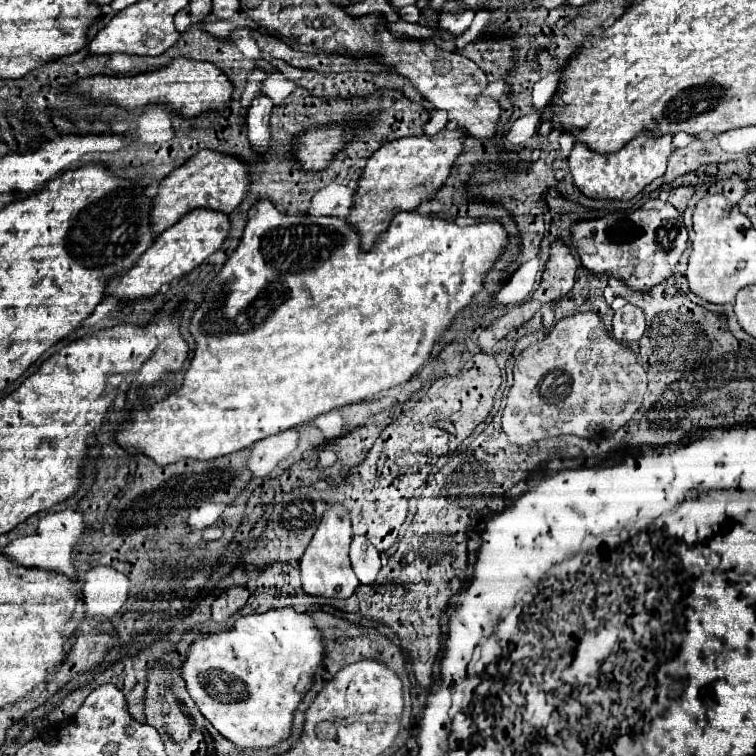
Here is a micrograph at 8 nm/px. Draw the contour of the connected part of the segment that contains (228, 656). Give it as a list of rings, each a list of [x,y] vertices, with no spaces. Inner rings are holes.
[[[280,608],[268,610],[264,614],[240,616],[228,632],[198,636],[186,652],[180,674],[202,716],[224,738],[242,748],[266,748],[290,736],[292,714],[300,704],[304,692],[312,686],[314,670],[320,666],[320,662],[322,638],[318,638],[318,630],[314,630],[310,614],[296,612],[294,608]]]

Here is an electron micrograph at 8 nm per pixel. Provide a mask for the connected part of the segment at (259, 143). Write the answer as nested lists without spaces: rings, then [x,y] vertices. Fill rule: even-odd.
[[[266,96],[254,98],[252,106],[248,110],[246,128],[248,128],[248,140],[256,154],[264,154],[270,148],[272,136],[270,136],[270,112],[274,108],[274,102]]]

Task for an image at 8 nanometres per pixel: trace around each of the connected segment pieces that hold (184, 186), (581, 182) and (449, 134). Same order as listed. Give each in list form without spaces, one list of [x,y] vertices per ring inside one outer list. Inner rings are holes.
[[[202,150],[196,156],[192,156],[186,164],[176,168],[172,176],[166,176],[158,184],[158,194],[150,210],[150,224],[154,226],[152,232],[154,236],[160,236],[164,230],[174,226],[182,216],[196,208],[208,208],[222,214],[230,214],[242,202],[248,188],[248,166],[244,162],[240,162],[234,156]]]
[[[638,134],[632,142],[628,142],[622,150],[614,154],[596,154],[586,144],[574,144],[572,154],[568,158],[570,172],[574,184],[588,198],[596,200],[632,200],[638,192],[642,192],[652,180],[660,178],[666,172],[668,156],[672,154],[672,136],[654,138],[652,134]]]
[[[444,128],[436,136],[410,136],[380,146],[366,162],[364,174],[356,184],[354,204],[346,222],[360,234],[360,248],[370,250],[374,238],[386,230],[390,220],[400,212],[412,212],[428,200],[448,178],[456,156],[462,152],[464,132]]]

